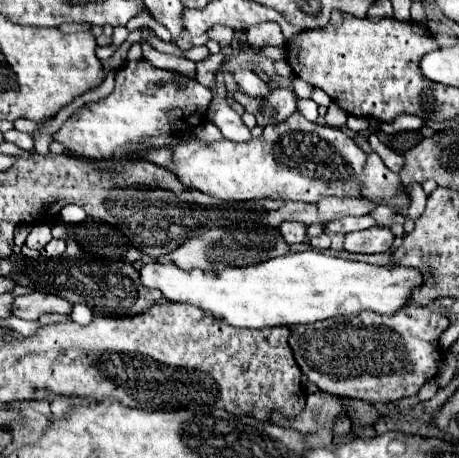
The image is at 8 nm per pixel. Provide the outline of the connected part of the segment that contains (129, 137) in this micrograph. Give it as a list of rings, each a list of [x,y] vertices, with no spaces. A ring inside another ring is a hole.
[[[146,59],[128,61],[126,67],[116,71],[114,91],[100,101],[86,103],[54,133],[54,141],[62,143],[68,147],[68,151],[84,159],[110,163],[114,161],[114,151],[118,147],[138,143],[150,135],[182,133],[198,127],[210,95],[210,89],[200,85],[194,77],[186,77],[178,71],[156,69]],[[156,83],[162,85],[156,87]]]

